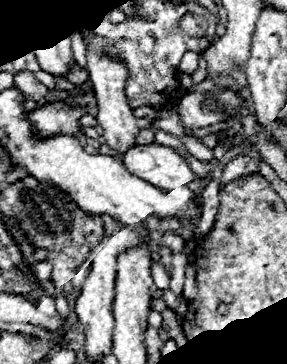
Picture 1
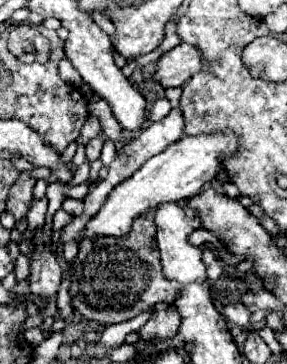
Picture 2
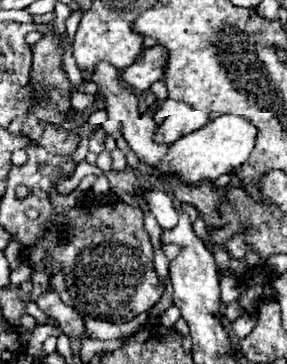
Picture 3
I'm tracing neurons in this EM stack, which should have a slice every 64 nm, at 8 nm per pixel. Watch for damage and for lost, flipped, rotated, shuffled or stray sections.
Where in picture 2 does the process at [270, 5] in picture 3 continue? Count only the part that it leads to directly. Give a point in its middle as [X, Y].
[278, 23]

